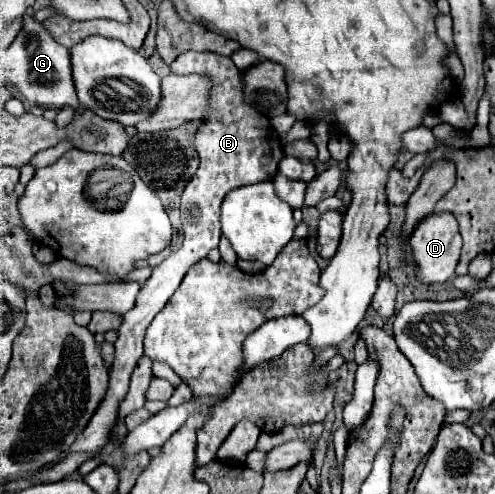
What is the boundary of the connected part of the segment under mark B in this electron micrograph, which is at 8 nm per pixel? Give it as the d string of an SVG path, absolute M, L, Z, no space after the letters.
M185 52L181 54L171 66L173 74L203 74L211 80L211 94L209 94L209 108L203 116L203 122L199 130L195 132L195 148L199 154L199 168L191 176L189 184L185 186L181 194L181 220L183 220L183 232L185 240L183 246L173 252L167 260L163 260L157 268L153 268L151 276L143 282L141 292L137 294L135 306L123 314L121 328L117 330L117 342L115 342L115 362L111 366L111 378L109 378L109 390L105 400L99 404L97 412L89 420L87 428L77 436L69 452L93 452L99 454L105 446L107 434L115 422L115 414L119 408L119 402L125 398L129 390L129 378L133 368L137 366L137 360L143 356L143 336L151 320L165 308L173 292L179 288L181 280L185 278L187 270L201 258L207 256L211 248L219 246L221 238L221 202L229 190L257 184L257 182L269 182L275 178L279 162L285 158L281 138L277 132L273 132L273 126L269 118L261 116L255 108L249 108L249 104L243 102L241 94L241 72L231 62L231 58L217 56L213 52Z

